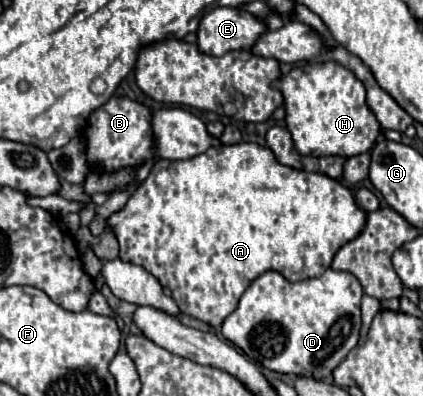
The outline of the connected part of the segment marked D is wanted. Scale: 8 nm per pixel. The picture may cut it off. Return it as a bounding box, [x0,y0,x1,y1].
[223,268,361,380]

